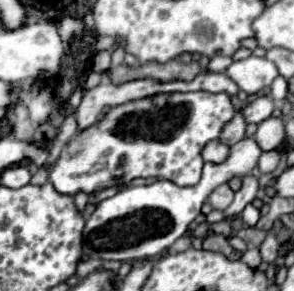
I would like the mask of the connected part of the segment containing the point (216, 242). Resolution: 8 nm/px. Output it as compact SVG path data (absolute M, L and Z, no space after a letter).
M211 235L203 241L203 249L207 251L219 251L221 255L225 255L227 259L241 259L241 253L237 253L223 235Z

